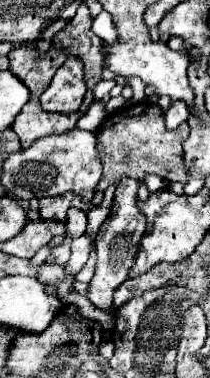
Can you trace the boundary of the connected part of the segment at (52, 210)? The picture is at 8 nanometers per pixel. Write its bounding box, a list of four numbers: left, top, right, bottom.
[39,191,93,219]

